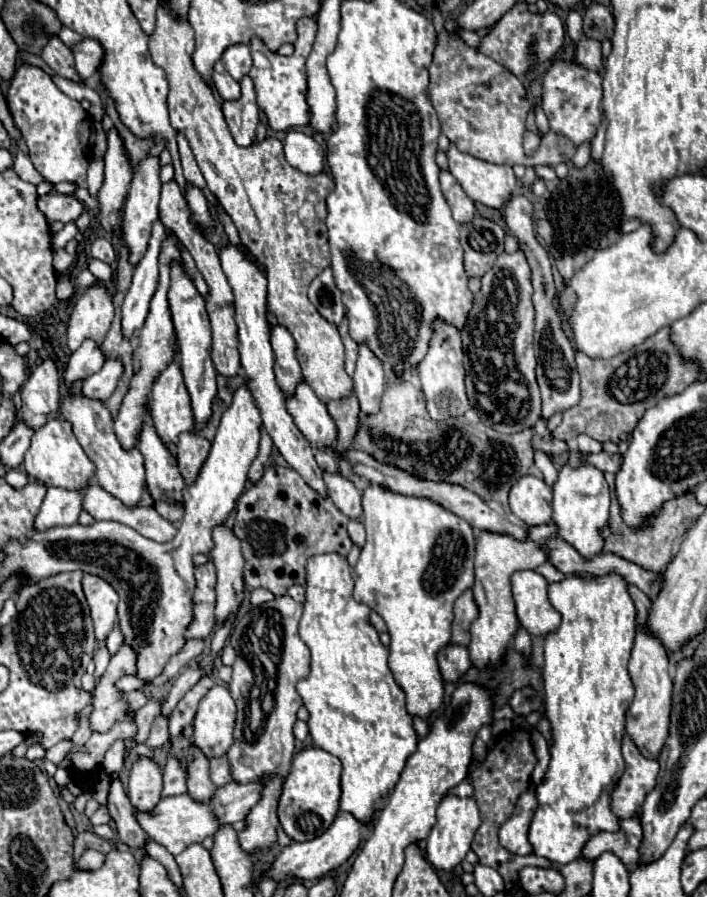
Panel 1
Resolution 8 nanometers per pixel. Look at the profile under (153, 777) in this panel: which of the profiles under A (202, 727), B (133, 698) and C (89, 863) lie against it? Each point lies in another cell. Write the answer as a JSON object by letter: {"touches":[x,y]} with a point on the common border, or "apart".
{"A":"apart","B":"apart","C":"apart"}

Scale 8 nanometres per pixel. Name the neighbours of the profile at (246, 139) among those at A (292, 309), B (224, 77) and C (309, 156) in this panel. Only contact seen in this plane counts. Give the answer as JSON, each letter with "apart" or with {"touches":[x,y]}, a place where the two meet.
{"A":{"touches":[229,129]},"B":{"touches":[235,99]},"C":"apart"}

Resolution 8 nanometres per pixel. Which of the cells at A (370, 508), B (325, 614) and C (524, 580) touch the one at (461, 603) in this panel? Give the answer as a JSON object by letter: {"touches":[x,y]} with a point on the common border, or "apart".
{"A":{"touches":[453,613]},"B":"apart","C":"apart"}

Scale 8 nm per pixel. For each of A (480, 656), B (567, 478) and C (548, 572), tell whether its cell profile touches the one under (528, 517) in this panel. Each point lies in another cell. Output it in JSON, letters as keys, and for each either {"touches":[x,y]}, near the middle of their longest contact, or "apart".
{"A":{"touches":[539,524]},"B":{"touches":[551,504]},"C":"apart"}

